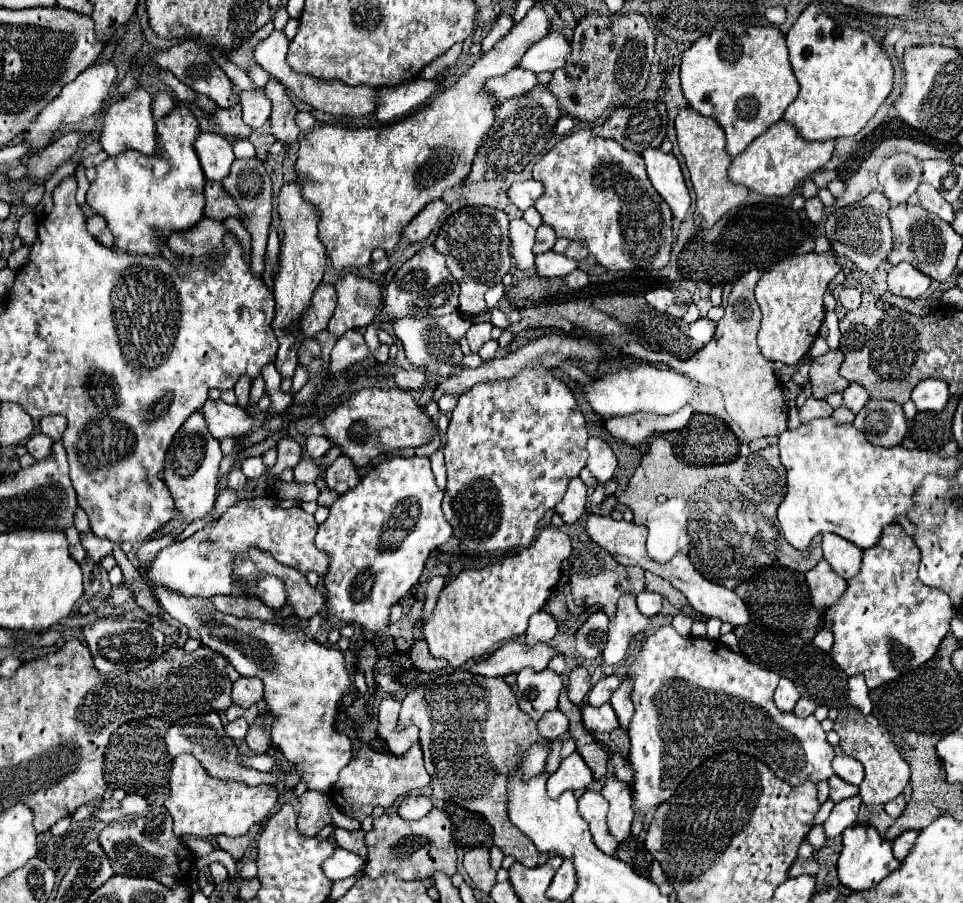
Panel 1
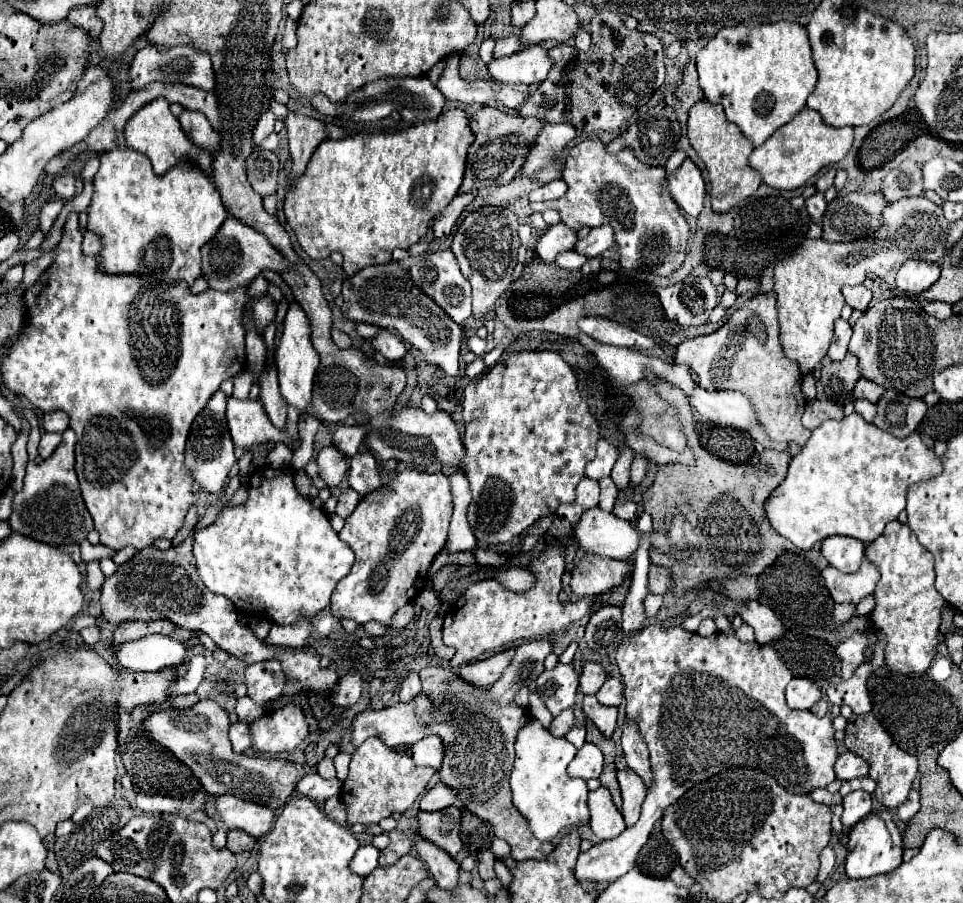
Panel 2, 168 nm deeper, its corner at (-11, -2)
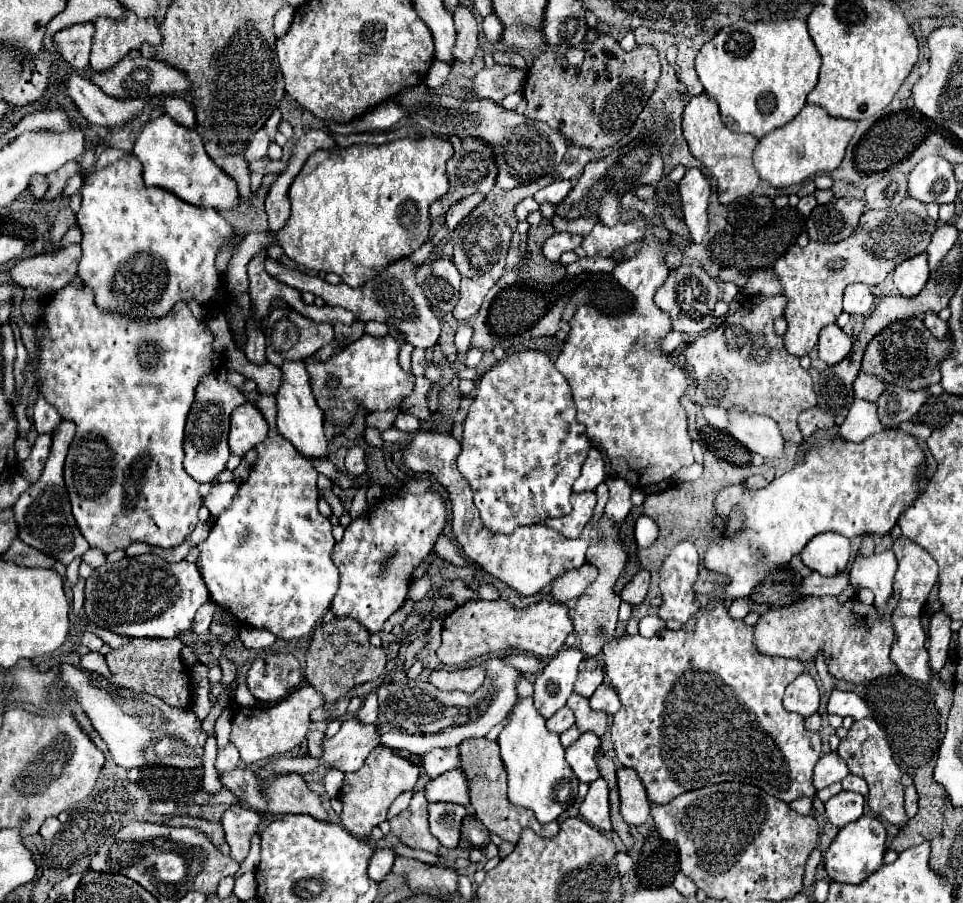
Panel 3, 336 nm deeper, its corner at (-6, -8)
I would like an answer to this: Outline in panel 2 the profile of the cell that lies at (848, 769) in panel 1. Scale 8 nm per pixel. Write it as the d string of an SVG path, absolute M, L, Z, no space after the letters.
M845 751L837 757L837 763L835 763L835 773L837 773L837 779L841 781L851 781L851 779L857 779L857 777L867 777L869 775L869 763L851 753L851 751Z

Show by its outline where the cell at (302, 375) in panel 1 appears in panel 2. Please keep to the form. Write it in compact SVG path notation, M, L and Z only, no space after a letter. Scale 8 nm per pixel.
M229 397L227 401L227 423L229 433L233 437L235 447L253 447L255 443L263 443L267 439L279 443L279 441L291 441L297 447L301 440L298 434L297 417L300 417L298 410L289 405L288 419L284 431L279 431L271 425L261 401L241 401L235 397Z

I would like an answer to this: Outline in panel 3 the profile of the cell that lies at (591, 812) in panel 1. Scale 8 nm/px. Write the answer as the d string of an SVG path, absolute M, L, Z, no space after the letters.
M602 777L590 783L590 791L580 805L580 813L592 827L598 827L606 833L612 831L610 807L608 807L608 787Z

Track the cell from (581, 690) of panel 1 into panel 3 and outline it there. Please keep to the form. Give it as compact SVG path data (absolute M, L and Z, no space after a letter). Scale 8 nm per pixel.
M596 657L582 659L582 663L578 667L578 679L576 679L574 691L582 697L590 697L602 681L604 681L604 671L598 665L598 659Z

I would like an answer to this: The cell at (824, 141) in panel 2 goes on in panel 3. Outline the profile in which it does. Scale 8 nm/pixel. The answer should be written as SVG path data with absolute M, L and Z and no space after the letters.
M804 105L804 109L784 125L782 129L770 131L758 141L754 151L754 165L760 173L760 179L768 181L774 187L788 187L804 183L808 177L816 177L822 173L832 173L844 159L846 145L854 137L856 121L830 117L818 105Z

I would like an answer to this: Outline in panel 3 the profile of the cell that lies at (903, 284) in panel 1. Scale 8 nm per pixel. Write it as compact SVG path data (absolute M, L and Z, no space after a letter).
M920 253L906 261L902 261L894 269L894 285L900 289L904 297L914 297L922 291L922 287L928 281L928 255Z

